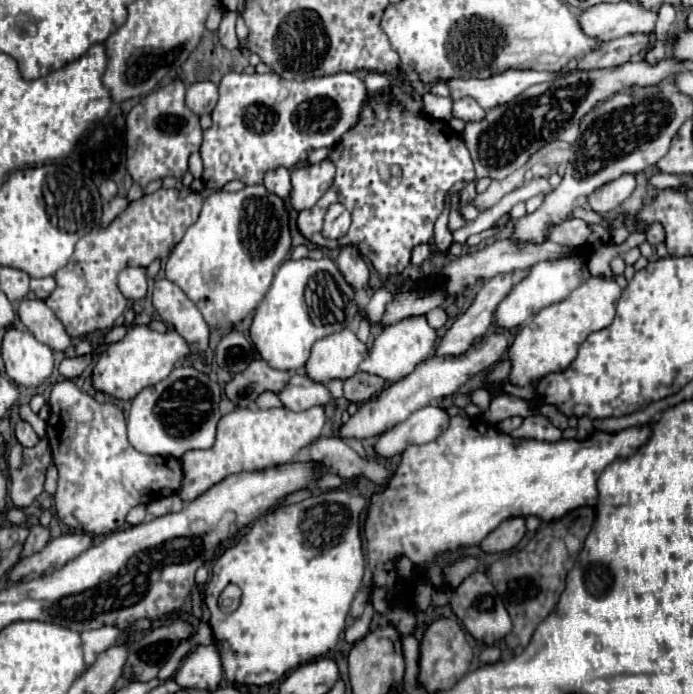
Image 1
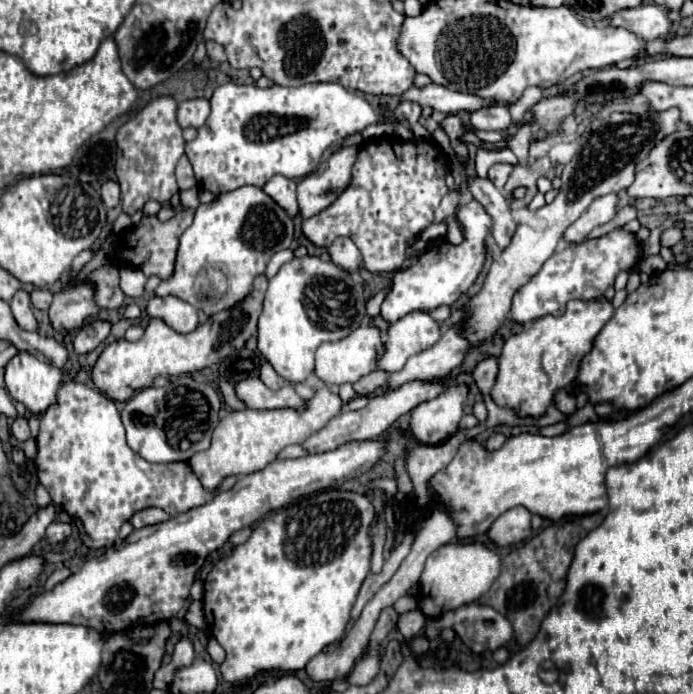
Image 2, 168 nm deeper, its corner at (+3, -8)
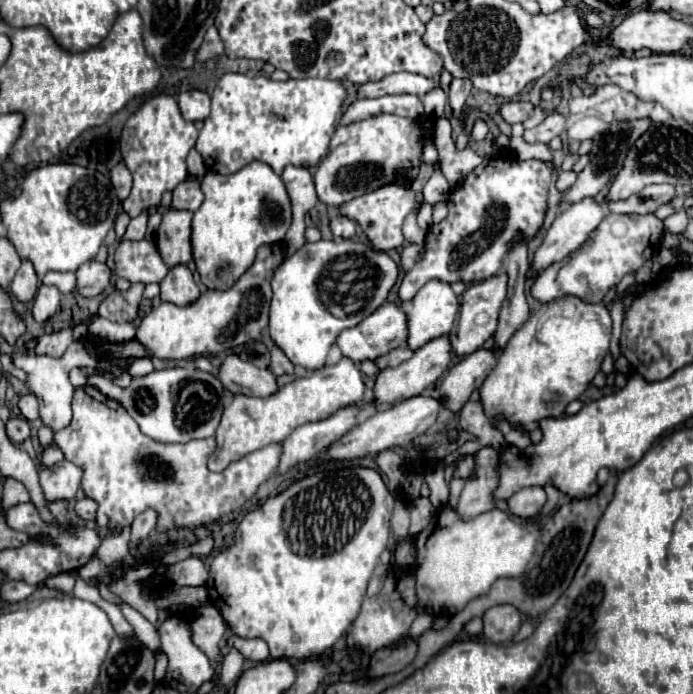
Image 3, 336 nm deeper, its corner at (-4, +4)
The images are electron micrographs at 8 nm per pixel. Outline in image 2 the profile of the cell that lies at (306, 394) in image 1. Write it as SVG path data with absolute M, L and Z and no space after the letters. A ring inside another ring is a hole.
M247 378L235 384L237 396L253 410L269 410L269 408L305 408L307 400L295 392L293 384L285 384L281 390L269 390L259 378Z

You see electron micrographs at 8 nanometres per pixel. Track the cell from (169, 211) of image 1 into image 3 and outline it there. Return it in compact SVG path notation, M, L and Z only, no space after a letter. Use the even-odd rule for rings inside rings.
M170 210L164 214L156 244L166 266L186 264L192 260L192 212L186 210Z

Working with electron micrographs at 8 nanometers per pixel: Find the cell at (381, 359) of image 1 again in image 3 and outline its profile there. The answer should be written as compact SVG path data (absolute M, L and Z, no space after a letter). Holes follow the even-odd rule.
M428 282L412 300L408 310L408 346L418 350L432 338L452 330L458 314L458 298L448 282Z

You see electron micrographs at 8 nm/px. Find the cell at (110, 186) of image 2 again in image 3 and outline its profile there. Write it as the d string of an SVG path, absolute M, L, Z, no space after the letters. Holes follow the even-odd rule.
M120 162L116 164L112 170L110 170L110 176L112 176L112 184L116 188L116 194L120 200L126 200L128 194L130 194L130 188L132 188L132 174L128 172L126 164Z

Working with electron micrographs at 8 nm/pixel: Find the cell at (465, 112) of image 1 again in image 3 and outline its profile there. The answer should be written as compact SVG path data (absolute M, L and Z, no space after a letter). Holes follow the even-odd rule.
M520 100L520 102L508 102L508 104L504 104L504 106L500 108L502 118L504 118L506 122L510 122L510 124L528 120L530 114L532 114L532 110L534 110L534 106L532 106L530 102L522 102L522 100Z

